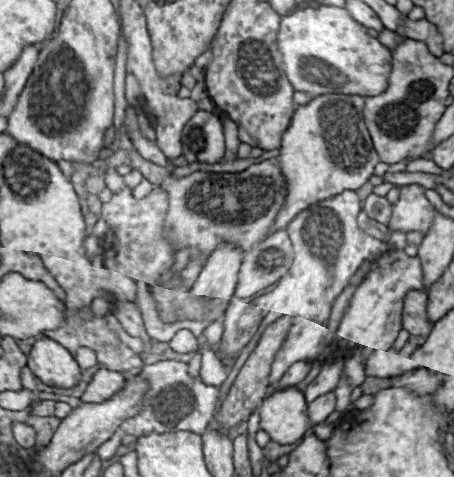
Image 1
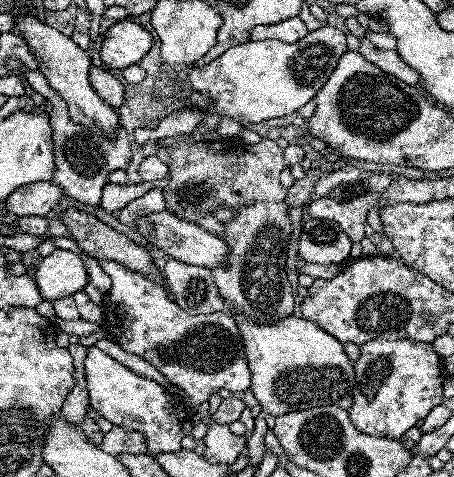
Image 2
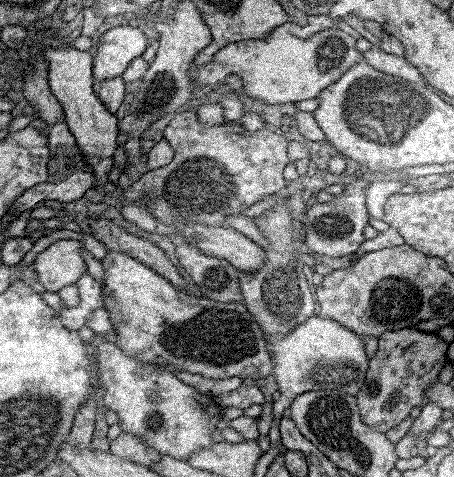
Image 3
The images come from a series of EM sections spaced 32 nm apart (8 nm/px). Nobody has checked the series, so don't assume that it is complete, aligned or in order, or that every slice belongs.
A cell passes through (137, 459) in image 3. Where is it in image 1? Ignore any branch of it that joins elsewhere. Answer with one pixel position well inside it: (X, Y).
(416, 321)

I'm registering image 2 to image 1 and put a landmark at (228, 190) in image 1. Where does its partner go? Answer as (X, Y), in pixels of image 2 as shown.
(272, 258)

